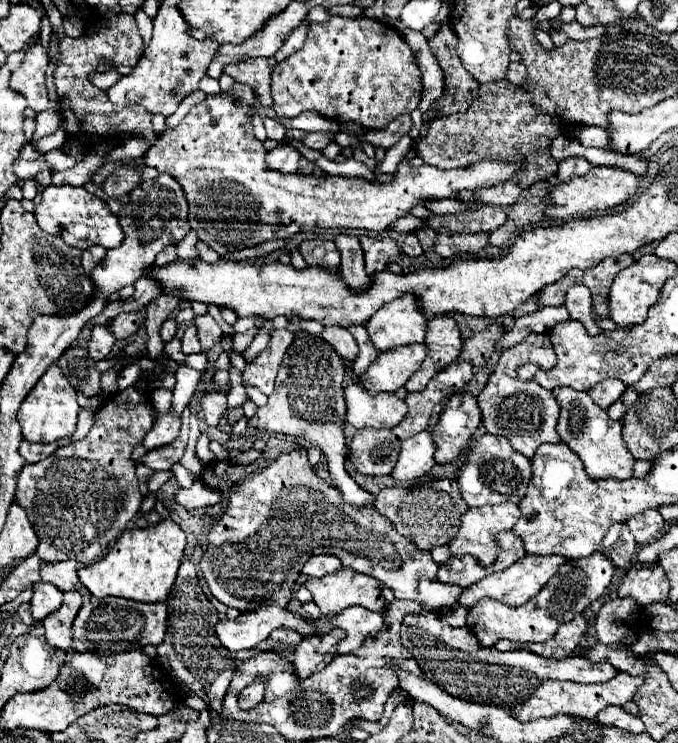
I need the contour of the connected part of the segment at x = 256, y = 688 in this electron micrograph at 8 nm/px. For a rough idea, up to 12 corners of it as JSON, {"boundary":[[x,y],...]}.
{"boundary":[[249,685],[241,693],[243,709],[255,707],[263,699],[263,685]]}

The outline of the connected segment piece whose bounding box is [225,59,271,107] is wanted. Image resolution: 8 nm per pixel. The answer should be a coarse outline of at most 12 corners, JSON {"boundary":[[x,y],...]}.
{"boundary":[[269,59],[231,63],[225,73],[271,107]]}

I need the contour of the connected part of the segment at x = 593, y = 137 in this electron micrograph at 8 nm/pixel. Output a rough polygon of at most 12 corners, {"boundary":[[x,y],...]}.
{"boundary":[[585,127],[581,145],[607,147],[601,127]]}

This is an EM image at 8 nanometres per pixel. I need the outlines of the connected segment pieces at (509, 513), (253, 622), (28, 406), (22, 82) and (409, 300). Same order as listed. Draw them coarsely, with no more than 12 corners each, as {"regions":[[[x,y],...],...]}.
{"regions":[[[515,503],[471,507],[451,557],[471,555],[495,563],[497,533],[519,521]],[[273,605],[221,617],[215,633],[227,651],[253,649],[275,627],[315,633],[301,615]],[[57,363],[17,413],[23,439],[73,435],[79,405]],[[35,43],[11,87],[33,111],[47,109],[49,55]],[[407,293],[385,303],[367,333],[379,351],[423,343],[427,315]]]}

